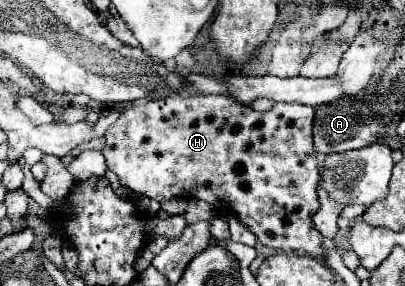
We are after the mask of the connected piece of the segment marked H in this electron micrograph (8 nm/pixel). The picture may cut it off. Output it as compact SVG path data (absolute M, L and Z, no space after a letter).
M170 95L166 99L156 99L156 101L140 101L122 111L118 121L108 127L106 137L106 147L102 149L102 155L106 157L106 165L110 171L114 171L120 179L120 185L128 187L130 191L138 195L146 195L156 199L158 203L164 203L174 197L186 197L186 199L202 199L210 203L212 207L224 205L228 211L240 219L240 223L252 231L258 239L258 243L270 247L270 249L280 249L280 251L296 251L296 253L306 253L310 257L320 257L326 259L326 251L322 245L322 235L320 231L312 225L312 213L320 209L318 197L316 197L316 185L318 185L318 169L316 169L316 151L314 151L314 141L312 141L312 123L314 123L314 109L308 105L298 105L298 103L276 103L270 111L258 113L252 107L242 107L230 97L224 95Z

